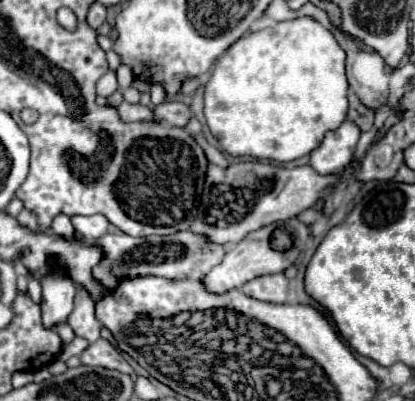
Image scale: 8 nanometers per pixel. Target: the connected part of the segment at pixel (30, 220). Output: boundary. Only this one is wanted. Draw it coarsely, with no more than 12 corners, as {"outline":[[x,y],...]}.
{"outline":[[26,208],[18,214],[18,222],[38,230],[38,216]]}

